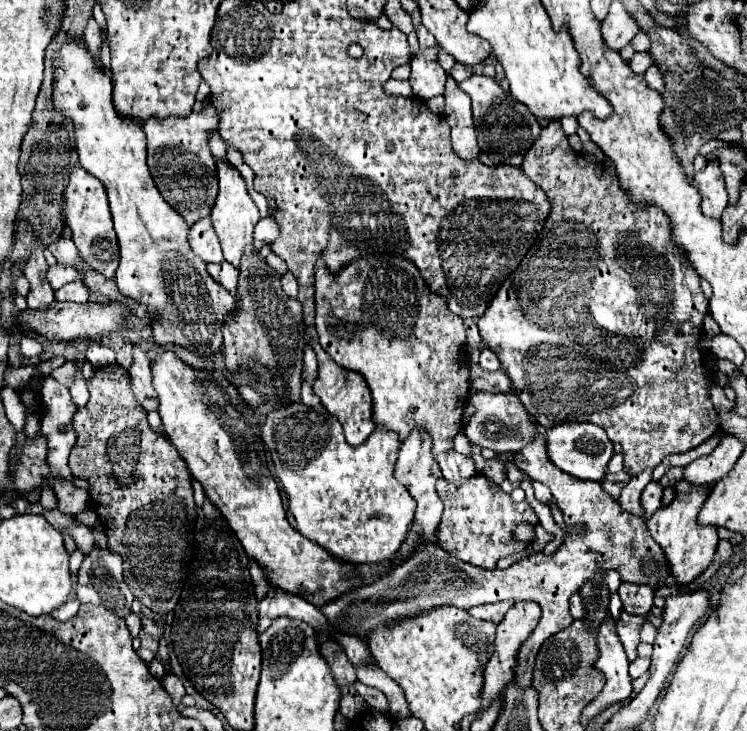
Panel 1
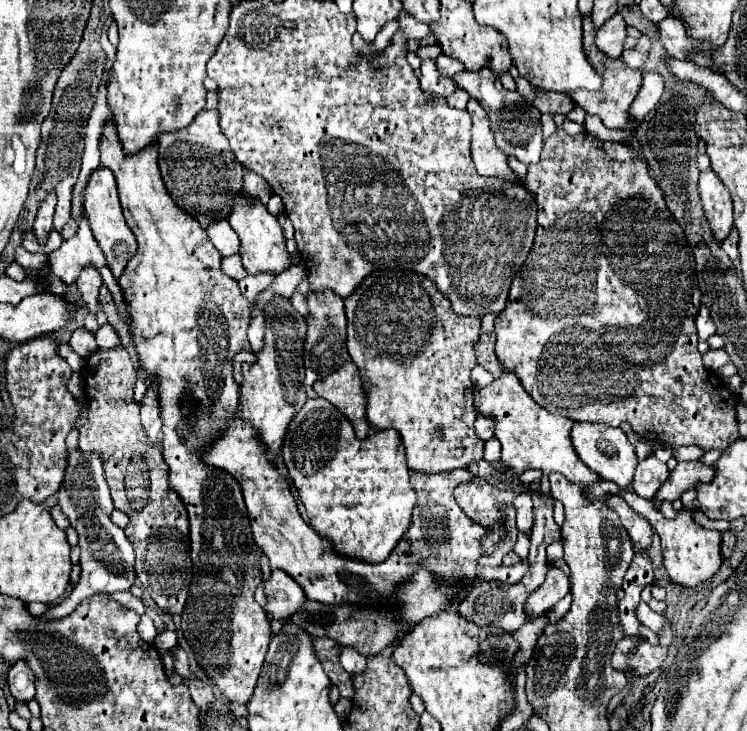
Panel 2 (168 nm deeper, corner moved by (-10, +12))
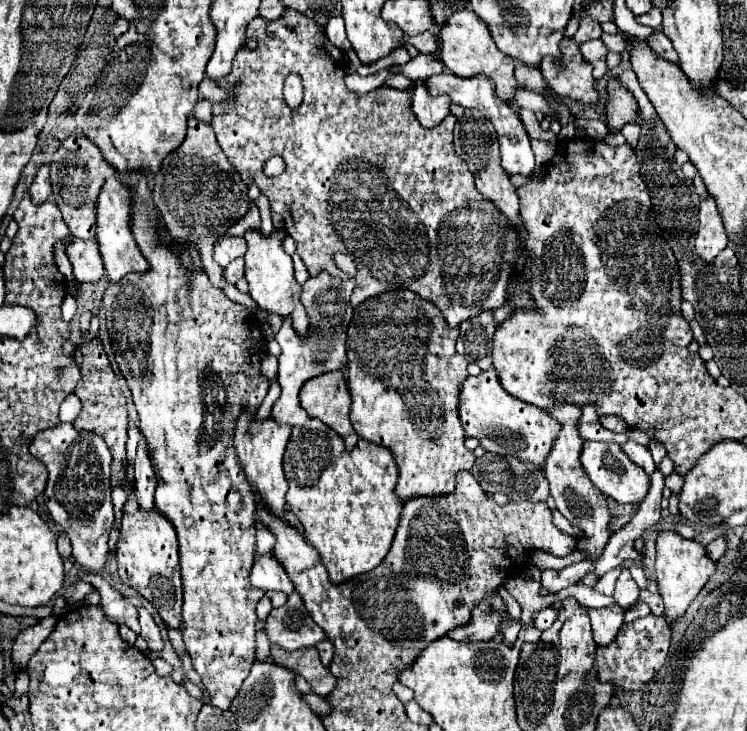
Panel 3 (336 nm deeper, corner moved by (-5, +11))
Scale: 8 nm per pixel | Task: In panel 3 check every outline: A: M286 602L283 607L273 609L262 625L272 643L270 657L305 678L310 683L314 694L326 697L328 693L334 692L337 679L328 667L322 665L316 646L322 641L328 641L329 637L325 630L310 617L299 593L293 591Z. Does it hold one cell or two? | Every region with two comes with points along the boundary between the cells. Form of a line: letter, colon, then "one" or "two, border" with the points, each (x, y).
A: two, border (272, 644), (278, 644), (286, 650), (295, 650), (307, 646), (315, 647)

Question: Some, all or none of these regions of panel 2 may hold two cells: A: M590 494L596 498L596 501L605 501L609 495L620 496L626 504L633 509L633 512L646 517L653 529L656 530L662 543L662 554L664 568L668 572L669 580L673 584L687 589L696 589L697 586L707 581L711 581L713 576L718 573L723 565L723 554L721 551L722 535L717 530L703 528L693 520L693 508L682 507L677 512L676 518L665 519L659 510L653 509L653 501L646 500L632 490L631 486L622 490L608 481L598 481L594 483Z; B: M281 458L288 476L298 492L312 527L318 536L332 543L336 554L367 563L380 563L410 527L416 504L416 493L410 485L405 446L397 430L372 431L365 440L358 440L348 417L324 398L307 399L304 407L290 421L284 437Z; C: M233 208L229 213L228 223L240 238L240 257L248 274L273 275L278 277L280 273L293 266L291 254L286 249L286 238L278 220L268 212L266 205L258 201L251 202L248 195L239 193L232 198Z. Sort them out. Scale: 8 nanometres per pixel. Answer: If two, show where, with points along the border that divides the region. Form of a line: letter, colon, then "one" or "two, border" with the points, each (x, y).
A: one
B: one
C: one

